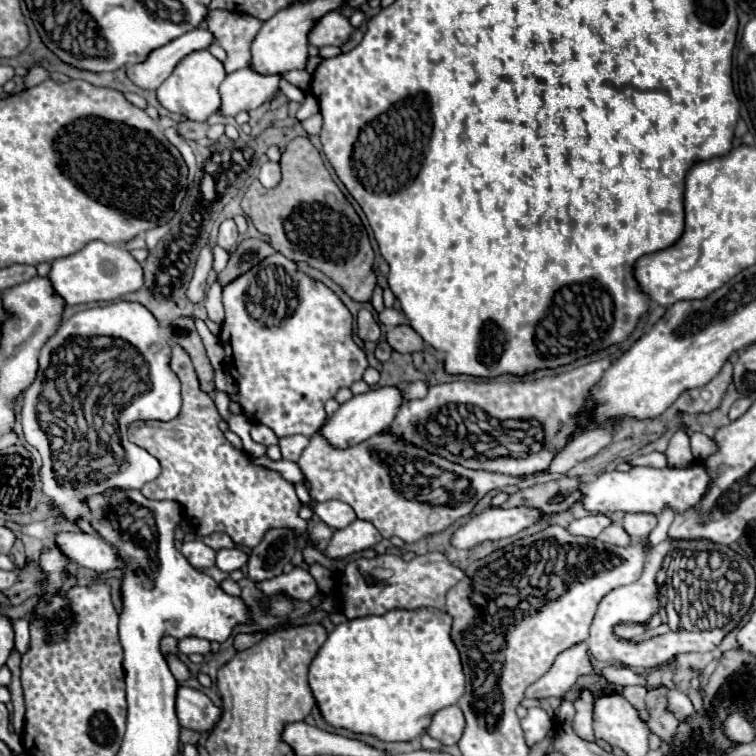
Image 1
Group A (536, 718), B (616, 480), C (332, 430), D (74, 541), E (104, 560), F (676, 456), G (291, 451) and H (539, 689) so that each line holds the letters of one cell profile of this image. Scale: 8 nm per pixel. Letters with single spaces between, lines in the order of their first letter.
A
B
C
D E
F
G
H

